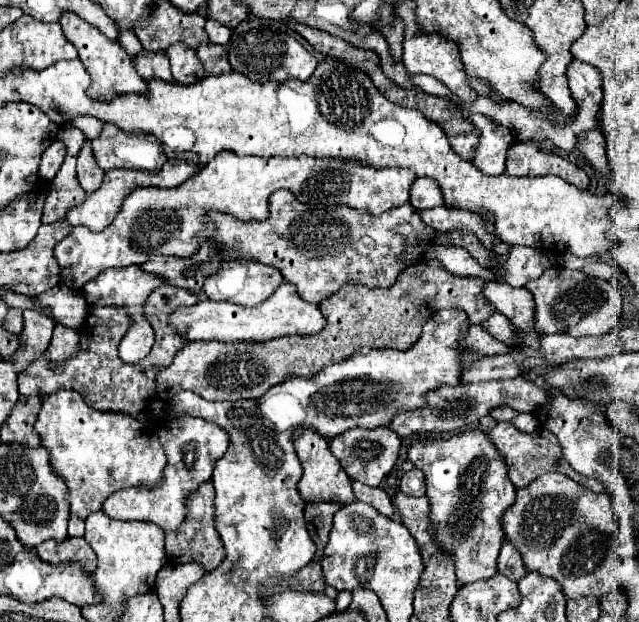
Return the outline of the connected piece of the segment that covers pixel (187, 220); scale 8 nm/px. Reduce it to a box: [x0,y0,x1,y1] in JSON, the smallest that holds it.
[55,150,415,290]

